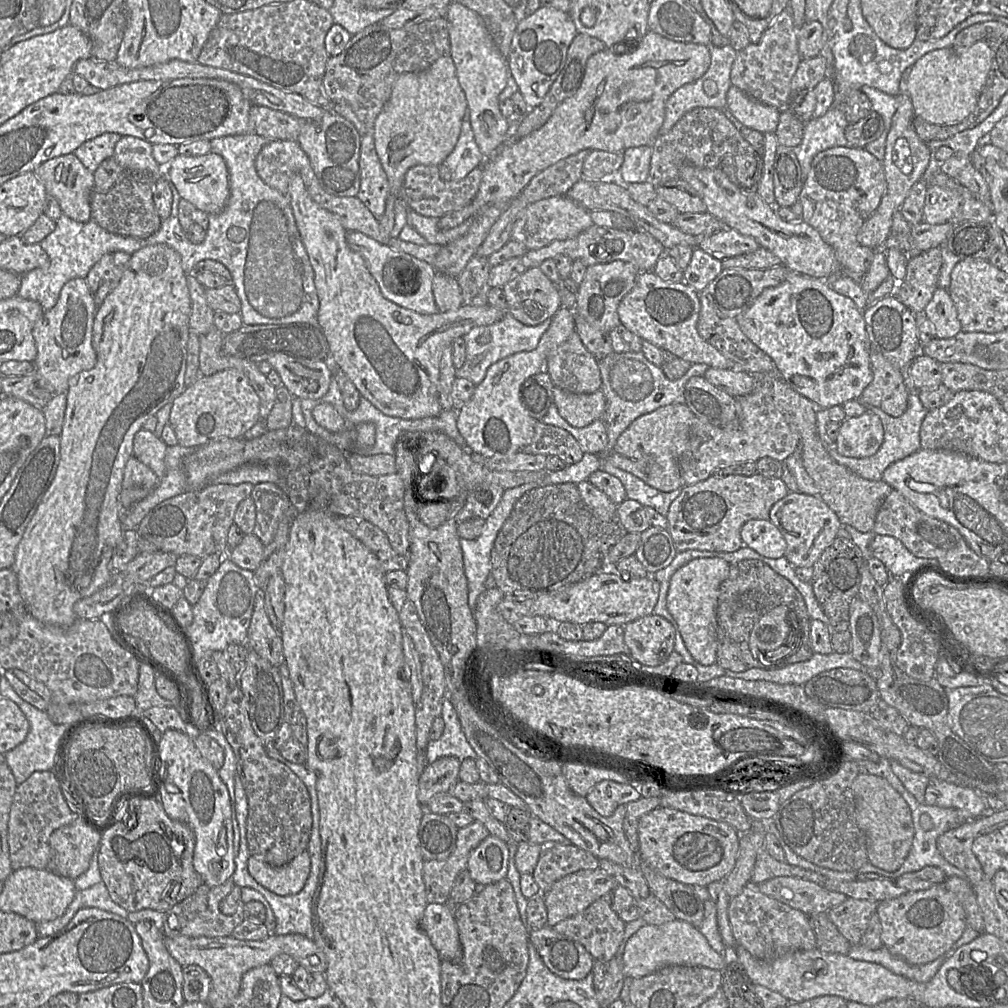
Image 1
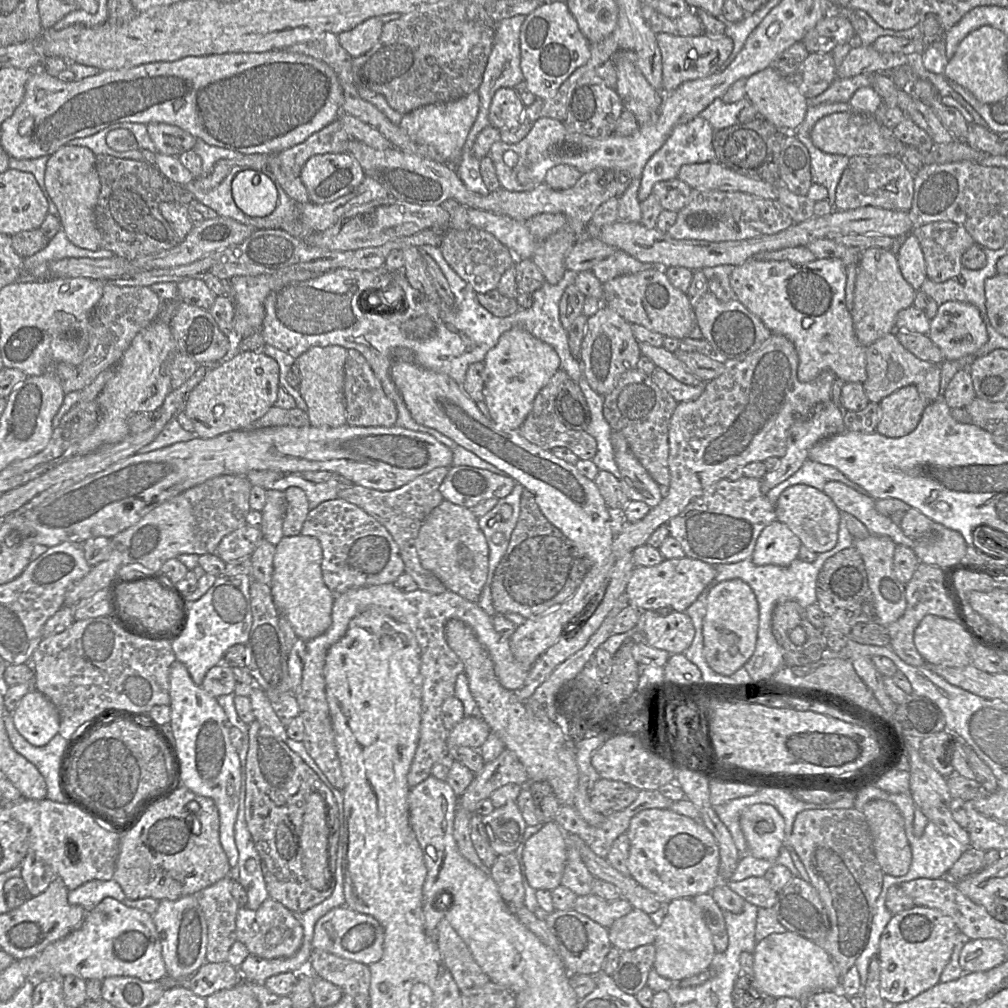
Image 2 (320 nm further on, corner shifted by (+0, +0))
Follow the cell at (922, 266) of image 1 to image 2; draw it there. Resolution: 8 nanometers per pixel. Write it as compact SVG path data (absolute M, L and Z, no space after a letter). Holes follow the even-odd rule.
M936 221L914 228L926 264L927 278L940 283L957 277L961 258L975 241L967 230L951 221Z

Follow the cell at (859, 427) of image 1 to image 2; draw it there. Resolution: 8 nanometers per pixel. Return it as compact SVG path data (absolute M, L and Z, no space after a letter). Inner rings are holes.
M914 385L896 390L878 403L880 420L875 431L890 438L911 433L929 403L931 402L923 398Z

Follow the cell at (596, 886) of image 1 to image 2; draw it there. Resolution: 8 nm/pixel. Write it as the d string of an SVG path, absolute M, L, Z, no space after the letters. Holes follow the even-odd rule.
M646 809L631 818L626 834L630 843L629 875L663 905L675 899L711 894L719 883L719 847L700 820L670 809Z

